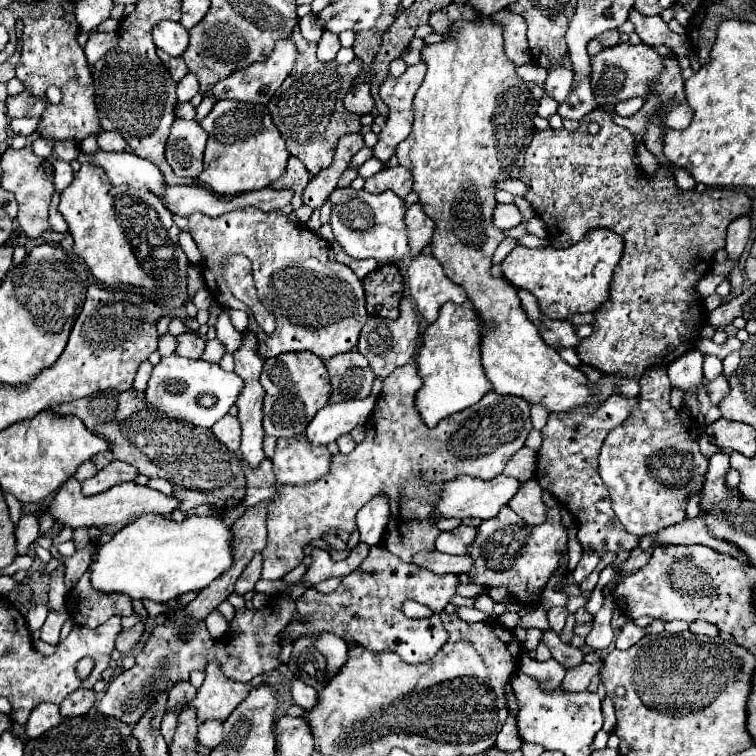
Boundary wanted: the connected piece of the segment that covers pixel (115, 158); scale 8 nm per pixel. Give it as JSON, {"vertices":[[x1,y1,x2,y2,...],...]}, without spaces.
{"vertices":[[96,150,92,154,78,154,78,162,86,162,86,164,94,164,98,168,102,168,110,182,114,186,120,186,122,182,132,186,132,188,150,188,154,194,158,194,160,198,164,196,164,182,162,182,162,174,160,170,156,170,156,166,148,160,142,160,140,156,132,154,132,152,104,152,104,150]]}

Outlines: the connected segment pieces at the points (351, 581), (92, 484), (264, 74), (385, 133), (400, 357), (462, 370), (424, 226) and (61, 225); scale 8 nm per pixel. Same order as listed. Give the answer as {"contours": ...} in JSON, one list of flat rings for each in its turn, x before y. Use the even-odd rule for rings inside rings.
{"contours":[[[378,544,370,548,370,554,358,570,342,578,342,584,334,592,322,594,308,588,296,602,300,620,290,622,282,632,282,638,290,636,290,640,296,640,302,634,332,632,344,638,348,646,364,646,372,652,396,652,408,664,428,662,448,642,448,632,444,630,438,614,456,594,456,586,456,574,434,574,430,570,406,564],[406,600,426,604,432,608,434,616,420,620,406,618,402,612,402,604]],[[114,460,108,466,104,466,94,478,88,478,86,482,82,482,82,494,84,496,94,496,94,494,100,494,104,490,110,490,116,484,130,482,136,476,138,476,138,470,134,466]],[[284,38,280,42,276,42,274,52,266,58,266,62,258,62,252,64,246,70,238,70,232,76,228,76,226,80,220,80,218,84,212,86,210,92,206,92,206,96,216,96,218,100,238,100,238,102,252,102,252,104,268,104,268,100,272,98,272,94,280,88,280,84,284,82,284,78,290,74,294,62,296,62,296,46,292,42,292,38]],[[420,60,418,64,410,66,402,78,386,78,386,82,380,86,380,98,388,106,390,114,386,126,380,132,380,140,374,146,374,158,388,162,388,158,396,152,398,142,408,138,408,134,412,132,412,98,424,80,424,74,426,62]],[[402,298,400,300,400,316,396,320,368,316,368,320,360,332,358,350,368,358,374,374,380,378,386,378,394,368,398,368,410,360,410,356,414,354,416,336,418,336,418,316,416,316,410,300]],[[470,300,462,304,447,302,440,308,440,316,424,332,424,346,418,352,418,370,424,388,416,394,416,406,428,428,434,428,442,418,476,404,492,390,480,362,480,344,488,326,480,320]],[[414,204,406,210,404,216,406,230,408,230,408,244,412,246,412,258,422,252,424,246,430,244,434,234,434,222,422,212,420,204]],[[55,191,51,198,48,221,53,231,64,233,68,231,68,225,63,216,58,211,59,202,60,195,58,192]]]}

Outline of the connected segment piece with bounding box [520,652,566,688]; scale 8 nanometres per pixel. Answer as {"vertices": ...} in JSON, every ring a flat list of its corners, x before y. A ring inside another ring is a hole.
{"vertices":[[526,652,520,654,520,670,524,670,530,676,538,676,542,680,542,684,548,684,548,688,556,688,562,682,562,676,566,674,566,668,556,662,554,658,546,660,546,662,538,662,532,660]]}

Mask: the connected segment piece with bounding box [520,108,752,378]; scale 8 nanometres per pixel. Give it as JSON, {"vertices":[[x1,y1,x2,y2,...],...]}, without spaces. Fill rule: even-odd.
{"vertices":[[602,108,586,114,582,120,580,120,580,128,576,132,568,132,568,130,538,130,530,142,530,146,526,148,526,154,524,154,524,166,520,170,520,180,526,184,526,194,524,198,532,204,534,212,544,220,546,224,546,232,548,232,548,242,550,246,554,248,568,248,572,246,574,242,582,240,584,234,588,234,588,230,594,230,594,228,610,228,614,230,616,234,620,234,624,238,624,256,620,260,620,264,616,266,614,270,614,278,610,282,610,296,608,300,594,312,596,314,596,320,592,324,594,332,580,340,578,346,576,346,576,354,578,358,600,370,602,374,616,374,616,376,622,376,622,378,640,378,644,374,644,370,648,366,668,366,670,362,674,362,676,358,680,358,680,354,692,350,696,346,696,340,700,336,700,330,708,324,708,310,704,306,704,300,702,296,696,292,696,282,708,274,712,270,712,264,714,264,714,254,718,250,724,248,724,242,726,242,726,228,732,220,736,220,738,216,744,216,750,212,752,208,752,198,750,198,750,204,748,204,748,194,744,194,742,190,732,190,732,188,706,188,704,192,698,192,698,190,680,190,676,186,676,180,674,180,674,172,670,166,658,166,658,170,654,172,654,178,648,178,648,174,644,174,644,170,640,166,636,166,636,154,634,154,634,136,630,134,630,130,626,128,620,128,612,122,610,114],[596,122,600,126,600,130,596,134,590,134,588,132,588,126]]}

